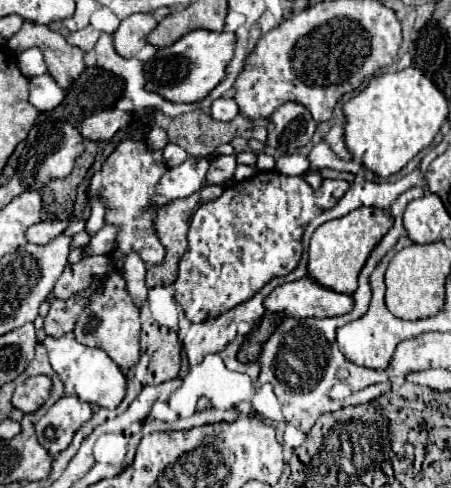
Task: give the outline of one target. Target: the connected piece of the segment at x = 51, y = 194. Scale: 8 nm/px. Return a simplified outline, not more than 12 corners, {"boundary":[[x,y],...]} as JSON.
{"boundary":[[86,141],[72,173],[42,187],[42,221],[64,221],[98,145]]}

